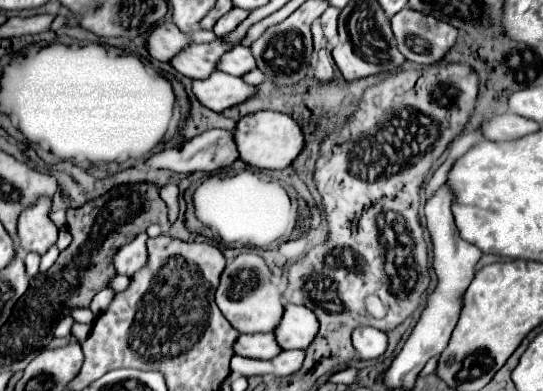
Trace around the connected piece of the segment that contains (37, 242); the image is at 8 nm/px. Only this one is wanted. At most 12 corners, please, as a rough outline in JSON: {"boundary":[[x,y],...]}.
{"boundary":[[53,197],[21,211],[17,241],[43,255],[57,241]]}

